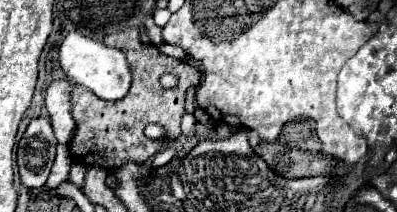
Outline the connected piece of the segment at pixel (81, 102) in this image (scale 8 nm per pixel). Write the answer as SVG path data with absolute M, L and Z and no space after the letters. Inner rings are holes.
M136 26L128 28L126 32L116 36L116 42L112 44L120 48L128 60L130 72L132 72L132 84L124 98L116 102L106 102L88 92L86 88L72 88L72 112L76 120L76 130L70 140L70 158L76 164L84 166L100 166L106 170L118 170L128 162L144 164L148 162L156 152L164 148L164 144L170 144L180 136L180 120L186 114L184 110L184 96L190 86L200 86L202 72L192 68L190 64L176 60L172 56L166 56L158 50L154 44L146 44L140 40L140 32ZM162 74L174 74L178 76L180 84L172 90L162 90L158 80ZM148 124L158 124L166 130L164 138L150 140L144 136L144 128Z

